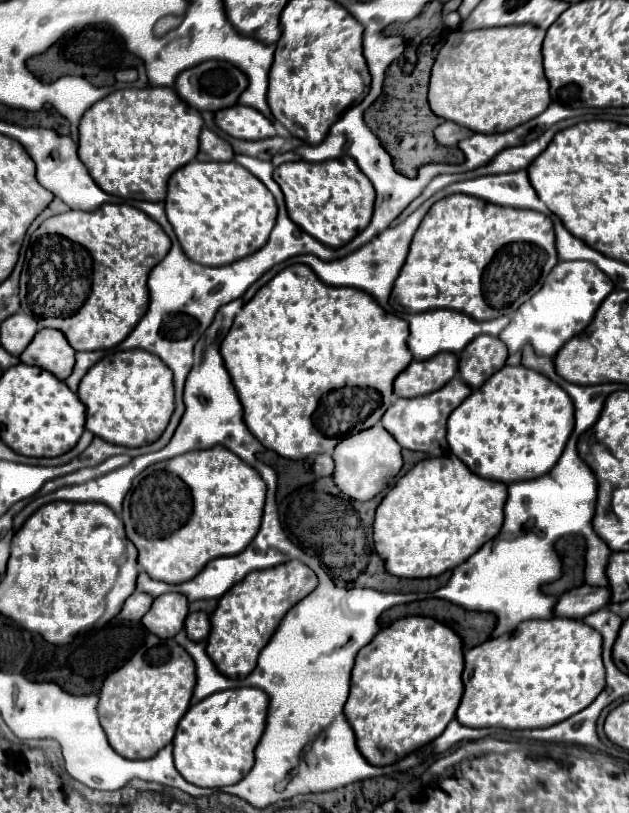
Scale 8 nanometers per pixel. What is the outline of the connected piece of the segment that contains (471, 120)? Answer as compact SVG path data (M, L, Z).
M534 25L492 27L478 31L452 31L440 49L430 75L428 103L434 115L480 133L510 131L538 117L550 105L550 85L542 69L542 39L546 31Z

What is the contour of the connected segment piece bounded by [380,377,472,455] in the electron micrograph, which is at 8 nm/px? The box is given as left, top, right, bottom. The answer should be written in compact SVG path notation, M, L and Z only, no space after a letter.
M454 377L448 385L442 389L426 395L426 397L414 397L414 399L394 399L394 403L388 407L388 411L382 417L384 429L388 429L394 439L410 451L422 451L430 455L444 455L448 453L448 443L446 443L446 421L450 413L472 393L472 389L460 379Z

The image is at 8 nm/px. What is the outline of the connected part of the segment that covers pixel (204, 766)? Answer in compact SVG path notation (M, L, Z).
M256 687L226 689L192 705L172 739L174 765L192 785L220 789L238 783L254 765L254 749L264 733L268 697Z

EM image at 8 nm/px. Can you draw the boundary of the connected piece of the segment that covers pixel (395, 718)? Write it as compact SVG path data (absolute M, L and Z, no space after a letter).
M404 617L382 629L366 647L356 655L352 669L350 697L346 701L346 717L356 735L356 747L370 765L392 765L416 749L428 745L446 729L454 719L464 693L462 685L462 641L460 637L440 621L432 617Z

